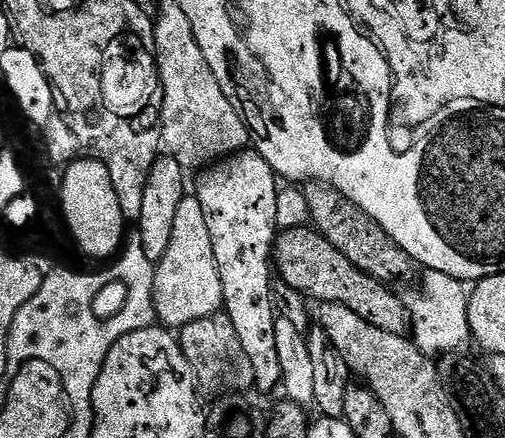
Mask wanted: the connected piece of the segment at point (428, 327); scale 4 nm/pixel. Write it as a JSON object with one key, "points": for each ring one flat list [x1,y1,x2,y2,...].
{"points":[[426,270,422,274,423,286,419,293,409,297,409,312,411,324,409,326,410,336,413,338,417,348,432,359,440,355,455,355,468,344,472,344,473,338,469,327,469,311,467,310,467,298,469,289,466,284,441,271]]}

